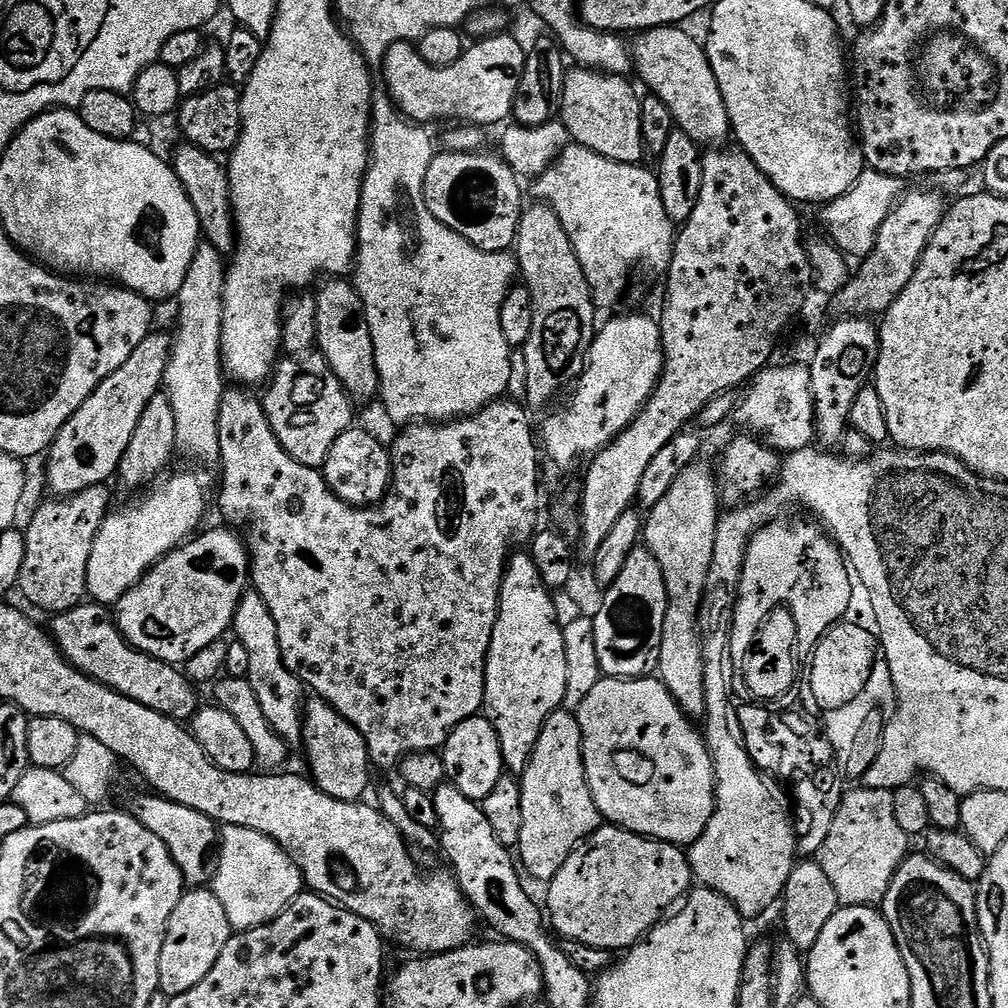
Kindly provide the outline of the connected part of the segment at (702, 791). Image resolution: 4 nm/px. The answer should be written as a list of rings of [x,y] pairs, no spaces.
[[[601,678],[586,695],[579,709],[575,711],[576,721],[582,730],[584,743],[584,769],[586,782],[590,786],[590,794],[598,806],[601,817],[609,825],[625,828],[627,832],[635,832],[638,836],[649,836],[652,840],[665,840],[668,844],[687,846],[693,844],[704,833],[716,805],[716,771],[712,765],[712,755],[708,749],[707,739],[699,727],[692,728],[693,721],[680,709],[678,702],[670,694],[670,690],[658,678],[641,678],[639,680],[617,680]]]

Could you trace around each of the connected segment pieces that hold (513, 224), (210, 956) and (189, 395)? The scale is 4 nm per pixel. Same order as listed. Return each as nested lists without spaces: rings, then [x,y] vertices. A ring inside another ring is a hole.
[[[488,150],[441,153],[433,155],[430,170],[426,170],[424,197],[430,214],[450,230],[462,234],[478,250],[508,252],[515,245],[520,214],[526,207],[526,199],[520,193],[521,177],[500,154],[491,156]]]
[[[202,887],[185,891],[178,906],[174,906],[174,914],[170,914],[162,954],[158,958],[160,992],[171,998],[186,994],[186,990],[194,990],[194,986],[198,986],[198,982],[202,982],[202,978],[214,970],[214,962],[218,962],[222,950],[226,950],[226,942],[233,934],[230,918],[226,918],[226,910],[222,910],[222,902],[218,902],[211,890]]]
[[[207,242],[201,243],[197,248],[194,258],[190,262],[190,270],[186,270],[186,282],[182,282],[180,293],[174,297],[174,304],[176,308],[176,332],[172,336],[172,353],[168,359],[166,366],[166,374],[164,375],[164,382],[162,390],[170,398],[170,406],[174,406],[174,422],[176,423],[176,446],[181,453],[185,452],[192,460],[197,460],[200,464],[215,465],[220,459],[220,443],[218,442],[218,410],[220,403],[226,391],[226,373],[224,365],[220,358],[220,335],[222,334],[222,294],[224,293],[224,274],[226,271],[225,257],[216,249],[215,246]]]

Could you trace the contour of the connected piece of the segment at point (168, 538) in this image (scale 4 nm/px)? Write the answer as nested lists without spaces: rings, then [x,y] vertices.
[[[176,472],[169,480],[163,480],[155,485],[157,488],[153,492],[130,501],[117,512],[116,509],[109,511],[105,516],[94,538],[88,563],[87,595],[95,603],[115,606],[122,594],[133,588],[152,565],[180,547],[201,527],[200,519],[204,516],[203,478],[196,472]]]

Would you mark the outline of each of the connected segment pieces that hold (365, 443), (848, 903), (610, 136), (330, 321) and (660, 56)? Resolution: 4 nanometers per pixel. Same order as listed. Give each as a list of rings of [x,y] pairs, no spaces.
[[[353,426],[344,431],[342,438],[338,438],[334,446],[330,446],[322,475],[328,483],[328,489],[338,498],[342,498],[342,502],[371,506],[379,504],[388,493],[392,482],[392,458],[386,444],[378,437],[363,432],[359,426]]]
[[[859,787],[840,796],[834,826],[830,826],[830,834],[826,834],[826,842],[822,842],[818,853],[818,863],[826,870],[834,894],[838,894],[841,905],[846,908],[883,905],[894,874],[910,852],[910,837],[894,819],[892,792]]]
[[[573,67],[565,75],[564,92],[560,96],[558,116],[563,121],[569,137],[575,143],[623,164],[645,163],[646,149],[642,138],[641,97],[623,76],[610,76],[592,68]]]
[[[344,278],[325,279],[319,288],[320,292],[315,293],[318,314],[316,348],[320,355],[326,358],[338,382],[342,382],[345,392],[353,401],[372,399],[375,401],[380,390],[380,379],[374,362],[374,342],[370,338],[370,326],[364,317],[360,295]]]
[[[680,26],[652,28],[634,40],[634,72],[653,96],[670,106],[676,127],[701,146],[720,146],[729,139],[732,124],[728,121],[726,102],[714,78],[705,45],[700,44]]]

